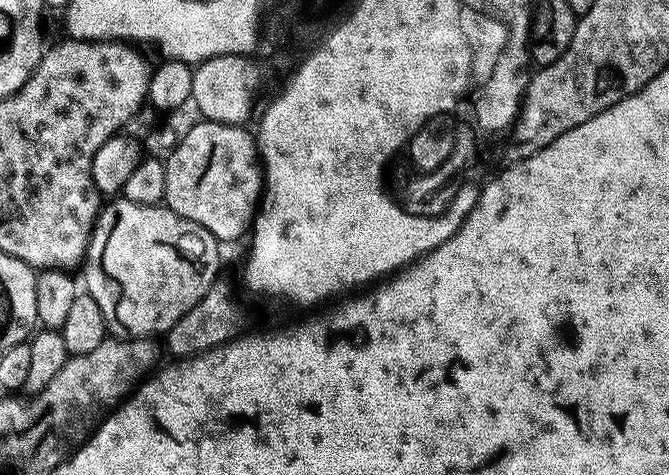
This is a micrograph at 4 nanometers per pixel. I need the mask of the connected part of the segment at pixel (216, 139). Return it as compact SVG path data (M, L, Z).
M207 118L199 122L166 156L164 204L174 214L210 230L217 240L236 240L251 229L266 188L258 140L239 124L219 124Z

